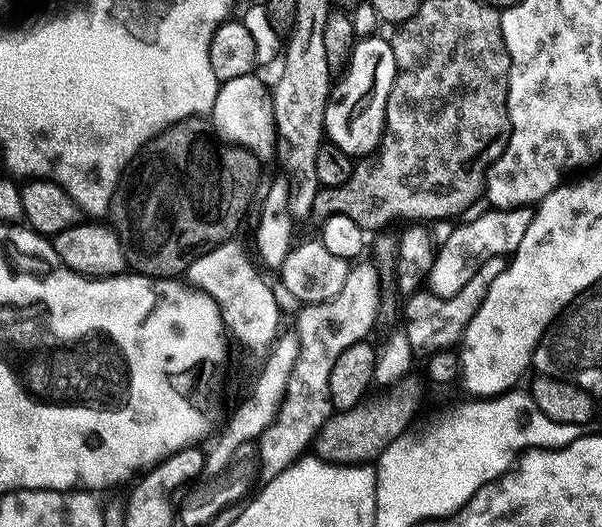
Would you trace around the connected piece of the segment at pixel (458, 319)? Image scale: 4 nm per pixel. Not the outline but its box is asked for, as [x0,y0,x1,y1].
[402,256,508,349]

